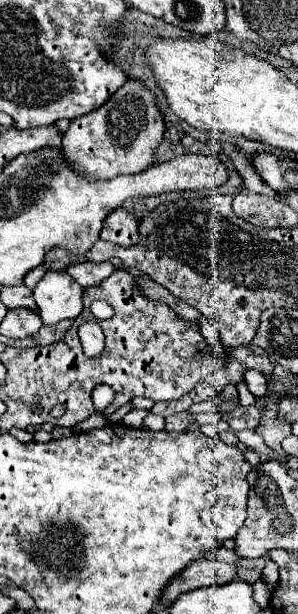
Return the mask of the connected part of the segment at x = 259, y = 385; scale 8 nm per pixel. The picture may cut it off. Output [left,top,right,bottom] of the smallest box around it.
[244,370,268,398]

